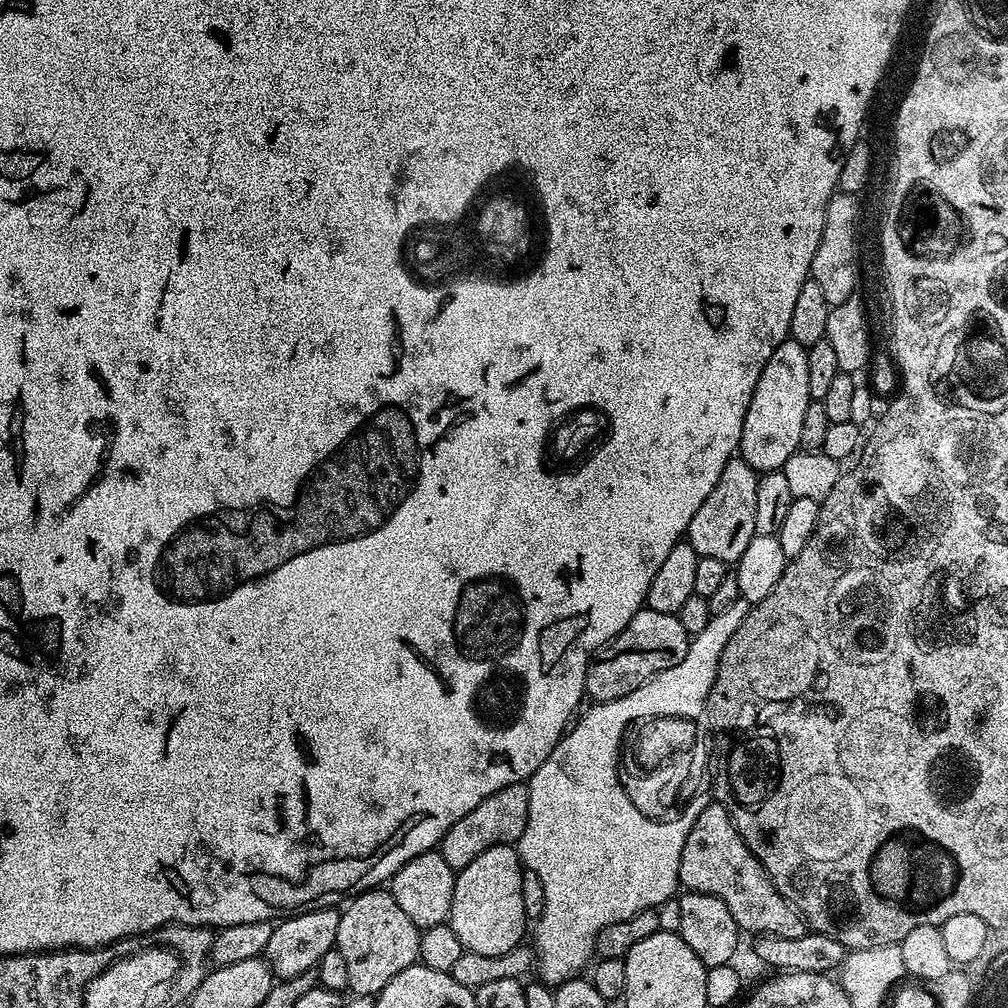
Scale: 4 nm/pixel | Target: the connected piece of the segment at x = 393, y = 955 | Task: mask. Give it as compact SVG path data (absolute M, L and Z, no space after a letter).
M369 890L353 895L340 912L336 949L346 961L350 973L348 988L355 995L380 995L380 991L402 970L406 970L420 958L421 929L410 922L410 917L394 902L391 891Z

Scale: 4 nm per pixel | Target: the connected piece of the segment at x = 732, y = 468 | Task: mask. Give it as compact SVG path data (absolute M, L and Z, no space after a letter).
M733 458L726 462L726 470L722 470L714 490L698 506L698 514L690 518L690 526L686 533L687 543L699 556L718 558L729 566L735 565L742 558L742 550L750 546L752 537L756 535L754 526L754 510L758 506L758 474L742 458Z

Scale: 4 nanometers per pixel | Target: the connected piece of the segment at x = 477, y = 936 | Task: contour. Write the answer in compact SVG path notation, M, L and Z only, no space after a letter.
M511 844L490 846L490 850L482 850L470 866L456 872L454 882L454 898L448 911L447 924L458 934L458 942L466 952L474 954L506 954L510 950L521 947L524 927L530 924L526 910L522 906L522 878L526 869L520 862L519 851Z

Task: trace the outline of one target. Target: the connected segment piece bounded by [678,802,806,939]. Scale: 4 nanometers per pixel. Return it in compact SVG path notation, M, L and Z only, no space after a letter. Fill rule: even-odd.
M709 802L700 808L678 862L679 887L690 892L714 894L726 902L726 910L734 914L734 922L741 933L754 932L757 937L772 936L778 939L802 938L806 933L803 916L782 896L760 860L746 846L732 824L730 814L719 802Z

